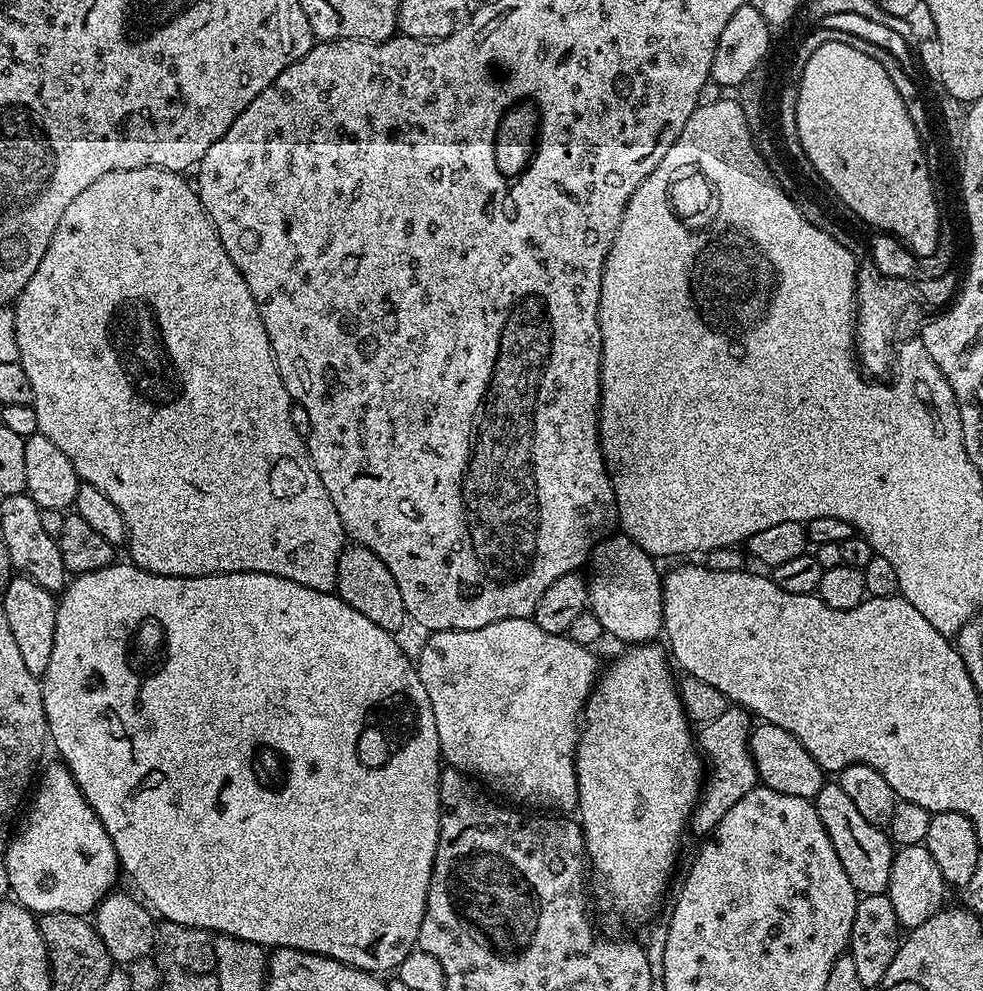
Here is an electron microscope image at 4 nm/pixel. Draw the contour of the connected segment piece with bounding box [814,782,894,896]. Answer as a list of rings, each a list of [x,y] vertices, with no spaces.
[[[838,782],[824,783],[814,803],[818,818],[822,818],[822,826],[826,826],[826,834],[830,834],[834,854],[838,854],[838,862],[842,862],[842,870],[846,870],[846,878],[850,878],[857,893],[865,896],[887,893],[894,855],[894,845],[888,839],[887,831],[866,822],[866,818],[862,818],[862,813],[855,808],[854,802],[850,802],[846,790],[842,790]]]

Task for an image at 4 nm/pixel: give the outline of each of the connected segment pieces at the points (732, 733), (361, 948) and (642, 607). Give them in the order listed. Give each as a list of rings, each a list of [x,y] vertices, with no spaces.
[[[739,706],[728,707],[726,714],[714,718],[714,722],[703,725],[704,737],[701,740],[699,737],[698,748],[710,771],[703,781],[700,803],[693,810],[690,821],[691,831],[696,831],[700,838],[707,837],[708,833],[716,829],[718,822],[722,822],[726,810],[730,810],[730,806],[742,802],[746,794],[758,787],[756,764],[752,761],[750,747],[753,727],[753,717],[745,708]]]
[[[113,562],[102,570],[79,573],[65,587],[56,605],[54,650],[50,654],[50,666],[46,666],[46,674],[42,677],[44,716],[48,719],[47,735],[51,743],[52,740],[56,743],[61,758],[68,763],[72,774],[58,762],[52,762],[45,768],[40,784],[33,798],[31,795],[27,805],[29,808],[24,824],[18,836],[13,835],[4,850],[6,856],[2,858],[2,862],[6,865],[13,899],[38,916],[46,913],[89,915],[115,887],[118,859],[120,859],[125,874],[136,883],[137,890],[135,891],[147,901],[151,911],[157,917],[178,922],[182,926],[202,928],[209,934],[242,938],[246,942],[261,945],[268,950],[297,948],[303,952],[312,952],[316,956],[329,956],[338,962],[349,964],[352,968],[361,968],[363,972],[391,973],[402,962],[402,958],[406,958],[406,954],[414,951],[420,939],[420,927],[428,901],[430,878],[440,833],[442,757],[438,742],[438,726],[434,726],[434,710],[430,706],[430,694],[426,694],[426,686],[422,686],[415,663],[411,659],[408,661],[407,654],[400,649],[400,644],[396,641],[397,637],[393,633],[386,631],[382,626],[374,626],[370,618],[358,614],[358,610],[354,610],[345,600],[332,592],[319,592],[302,586],[298,582],[290,582],[281,576],[271,576],[261,572],[215,572],[212,576],[159,576],[153,572],[143,572],[137,564],[120,563]]]
[[[612,534],[600,541],[592,549],[590,563],[586,568],[588,581],[588,608],[602,622],[605,633],[609,637],[617,636],[620,640],[629,640],[629,645],[635,646],[645,642],[652,642],[661,635],[664,627],[664,607],[662,606],[661,569],[656,569],[657,561],[648,553],[641,550],[632,540],[623,534]]]

